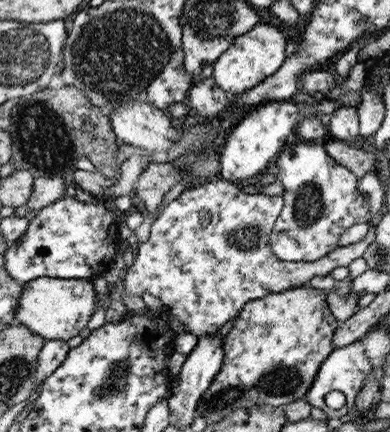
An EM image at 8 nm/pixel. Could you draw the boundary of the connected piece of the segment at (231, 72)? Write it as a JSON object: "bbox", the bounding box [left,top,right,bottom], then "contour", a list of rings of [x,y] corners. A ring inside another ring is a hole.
{"bbox":[213,25,286,95],"contour":[[[256,25],[244,35],[236,37],[232,45],[213,63],[213,78],[230,95],[246,93],[262,80],[276,73],[286,59],[286,37],[272,25]]]}

